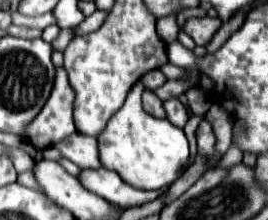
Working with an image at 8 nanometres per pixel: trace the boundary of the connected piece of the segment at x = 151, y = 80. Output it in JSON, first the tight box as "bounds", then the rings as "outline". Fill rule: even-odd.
{"bounds":[141,69,167,89],"outline":[[[159,69],[147,73],[147,75],[141,79],[141,83],[143,83],[147,89],[157,89],[157,87],[161,87],[165,81],[167,81],[167,77],[165,77]]]}

